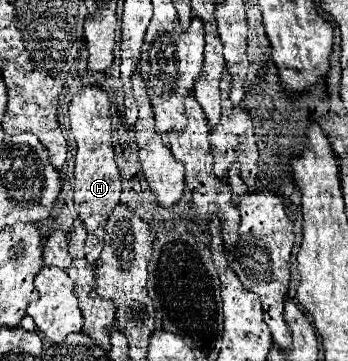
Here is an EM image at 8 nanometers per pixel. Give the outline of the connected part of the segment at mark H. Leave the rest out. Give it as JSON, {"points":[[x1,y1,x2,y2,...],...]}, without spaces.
{"points":[[84,86,68,106,70,128,78,144,76,168,74,168,74,204,78,216,88,230,88,240,96,242,104,234,106,218,110,210,120,202,120,170,114,160,114,142,112,142,112,122,110,122,110,100,100,86]]}

